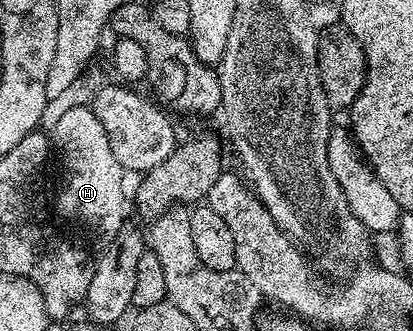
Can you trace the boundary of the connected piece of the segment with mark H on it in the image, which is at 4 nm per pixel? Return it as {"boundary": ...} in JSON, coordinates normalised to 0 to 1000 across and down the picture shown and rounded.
{"boundary":[[[179,317],[155,332],[131,366],[126,438],[160,520],[150,535],[150,574],[140,583],[140,619],[136,607],[138,640],[143,631],[165,665],[191,668],[199,680],[249,680],[266,698],[283,698],[300,674],[303,656],[295,653],[305,644],[305,571],[295,562],[300,514],[291,492],[281,492],[281,468],[271,468],[271,444],[242,360],[232,360],[225,332],[211,320],[206,329],[199,317]]]}

